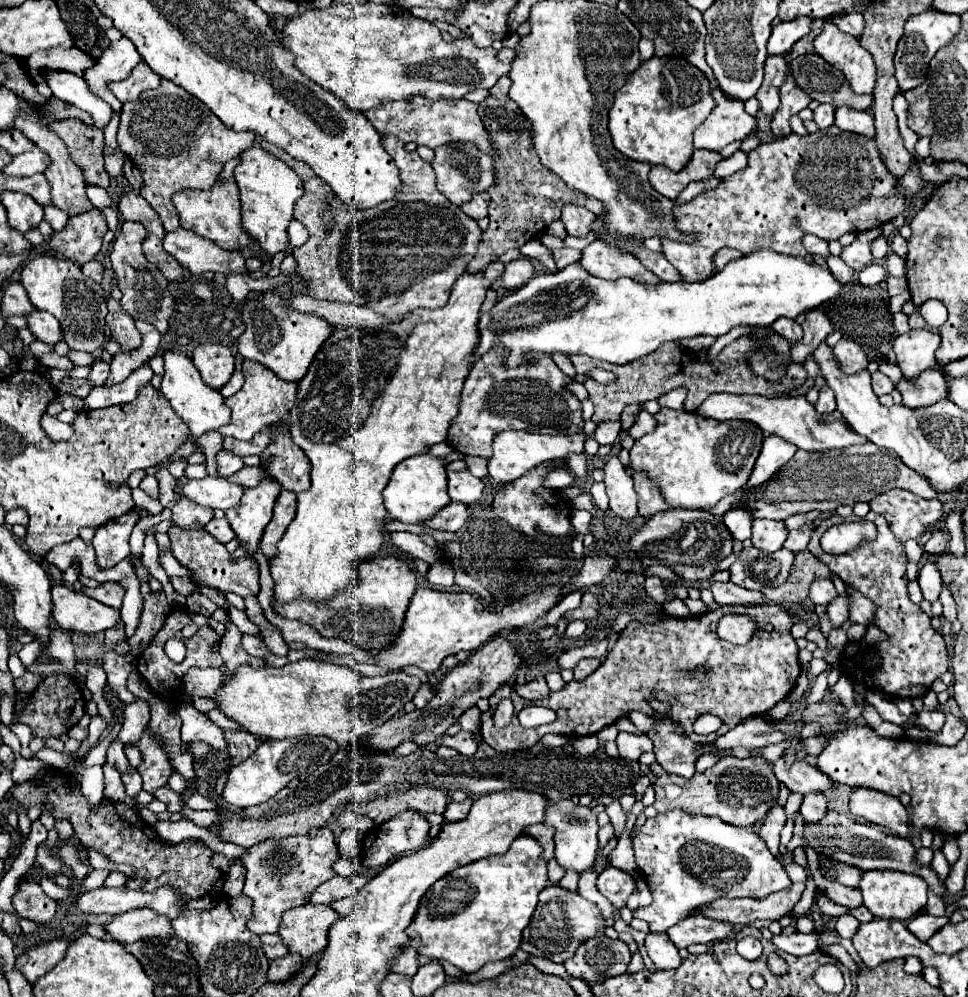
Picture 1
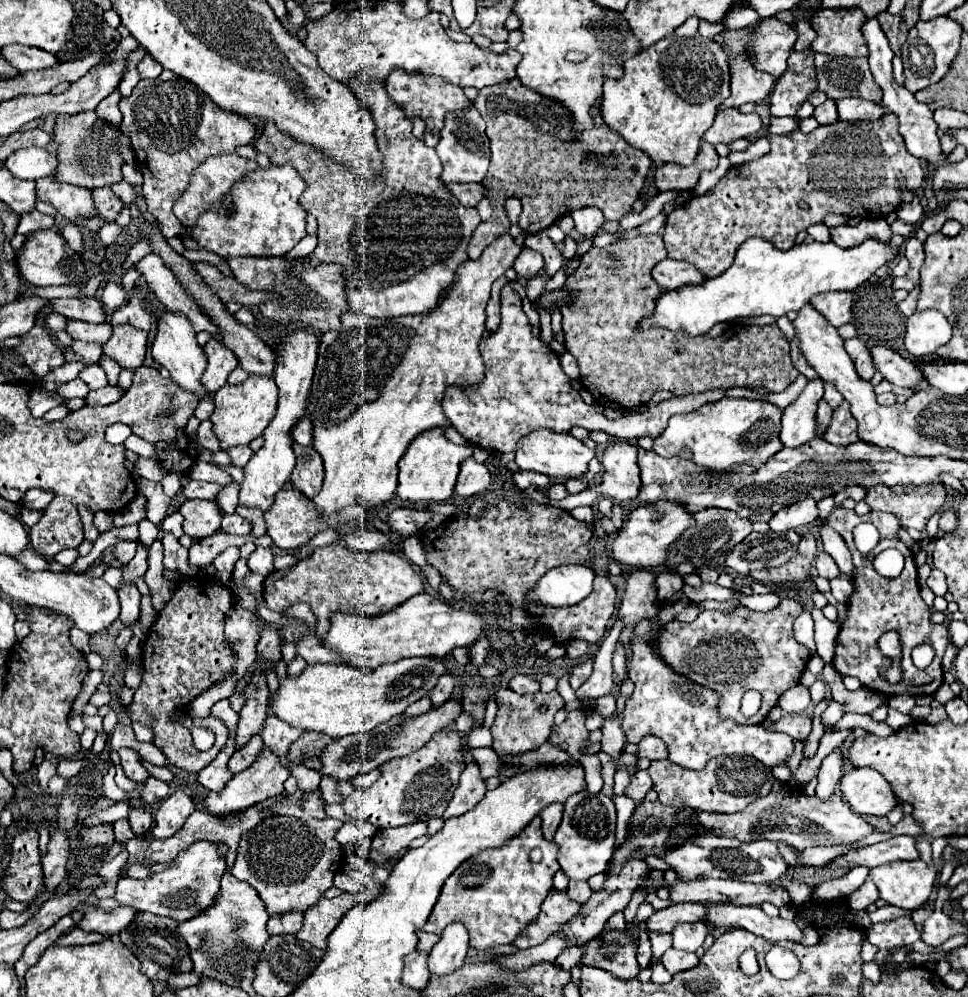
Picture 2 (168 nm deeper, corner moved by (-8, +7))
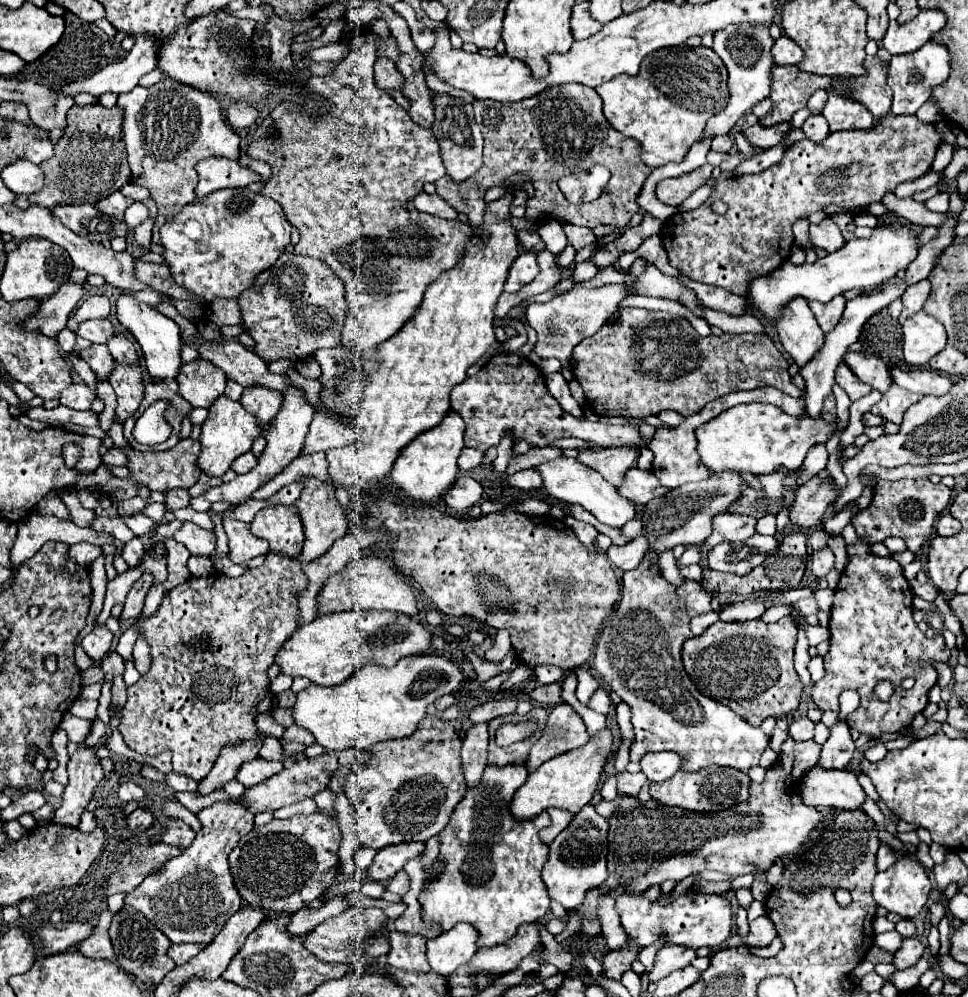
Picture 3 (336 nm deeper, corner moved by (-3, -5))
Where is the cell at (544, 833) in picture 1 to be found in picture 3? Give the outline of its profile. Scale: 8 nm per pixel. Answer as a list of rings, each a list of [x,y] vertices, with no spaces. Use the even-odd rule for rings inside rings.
[[[550,807],[550,809],[548,809],[548,813],[550,813],[550,817],[552,817],[552,823],[550,823],[546,829],[542,829],[542,831],[540,831],[540,837],[542,837],[544,841],[552,843],[552,841],[554,841],[554,837],[570,825],[570,821],[572,821],[574,813],[564,811],[564,809],[554,809],[554,807]]]

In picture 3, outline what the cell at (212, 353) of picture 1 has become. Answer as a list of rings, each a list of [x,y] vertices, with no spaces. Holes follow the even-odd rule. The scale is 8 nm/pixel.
[[[204,359],[186,363],[178,371],[178,393],[190,401],[192,407],[210,407],[224,395],[226,375]]]

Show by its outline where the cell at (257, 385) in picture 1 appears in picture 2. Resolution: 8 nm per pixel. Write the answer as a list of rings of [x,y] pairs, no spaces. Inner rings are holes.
[[[249,375],[243,385],[225,385],[215,393],[215,411],[211,415],[213,431],[221,441],[221,449],[229,449],[233,445],[247,445],[257,439],[265,427],[271,423],[277,411],[279,389],[269,375]]]

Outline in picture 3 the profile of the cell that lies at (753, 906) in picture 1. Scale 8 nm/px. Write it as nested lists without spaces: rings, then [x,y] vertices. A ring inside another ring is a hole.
[[[628,941],[628,949],[624,951],[610,951],[602,959],[602,975],[614,981],[620,981],[622,973],[632,965],[634,959],[638,959],[638,947]]]

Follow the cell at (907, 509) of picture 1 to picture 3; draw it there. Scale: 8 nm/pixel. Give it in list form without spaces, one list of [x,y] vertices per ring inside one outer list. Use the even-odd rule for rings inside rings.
[[[902,479],[902,481],[878,481],[874,487],[874,499],[870,507],[856,517],[852,517],[852,525],[860,539],[866,543],[880,543],[886,537],[900,537],[906,541],[910,551],[918,551],[932,535],[932,525],[936,517],[948,507],[952,491],[942,483],[932,483],[930,479]]]

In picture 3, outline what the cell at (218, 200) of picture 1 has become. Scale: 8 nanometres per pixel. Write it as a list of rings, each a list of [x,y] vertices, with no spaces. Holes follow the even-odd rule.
[[[226,157],[202,159],[196,165],[196,171],[200,179],[196,187],[196,197],[206,197],[226,187],[248,187],[250,183],[256,183],[262,179],[252,169],[242,167],[238,161],[226,159]]]

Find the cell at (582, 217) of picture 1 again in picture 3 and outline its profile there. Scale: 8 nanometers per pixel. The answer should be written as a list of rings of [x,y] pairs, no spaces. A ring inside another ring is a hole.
[[[564,225],[562,229],[564,229],[564,235],[566,235],[568,243],[570,243],[570,245],[574,245],[574,249],[582,249],[582,247],[586,247],[586,245],[590,245],[590,243],[594,243],[594,241],[596,241],[596,237],[594,237],[592,229],[588,229],[588,227]]]

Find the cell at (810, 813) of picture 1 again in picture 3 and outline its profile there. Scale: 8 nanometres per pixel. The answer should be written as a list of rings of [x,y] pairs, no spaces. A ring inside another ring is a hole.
[[[838,715],[838,723],[830,727],[830,737],[822,745],[822,757],[820,765],[826,765],[828,769],[844,769],[850,759],[854,757],[854,741],[850,737],[850,729],[846,723],[846,715]]]

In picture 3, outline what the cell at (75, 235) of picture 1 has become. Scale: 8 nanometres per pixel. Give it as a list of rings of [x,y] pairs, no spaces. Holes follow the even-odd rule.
[[[116,191],[116,193],[112,193],[110,197],[98,201],[96,207],[102,209],[102,213],[106,213],[110,219],[118,219],[118,221],[120,221],[122,215],[124,215],[124,211],[126,211],[126,207],[132,205],[132,203],[134,203],[134,199],[124,197],[120,191]]]

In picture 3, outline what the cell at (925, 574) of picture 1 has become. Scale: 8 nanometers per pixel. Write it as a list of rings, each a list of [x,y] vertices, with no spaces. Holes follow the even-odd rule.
[[[912,579],[910,581],[910,589],[912,589],[912,593],[914,595],[918,595],[918,597],[922,597],[924,601],[934,601],[936,597],[938,597],[938,589],[928,581],[928,583],[918,583],[916,579]]]

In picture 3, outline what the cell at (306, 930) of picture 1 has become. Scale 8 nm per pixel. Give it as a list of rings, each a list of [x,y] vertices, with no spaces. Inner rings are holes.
[[[350,907],[338,917],[332,917],[320,923],[312,933],[308,933],[304,945],[310,953],[314,953],[322,961],[346,963],[352,969],[368,969],[390,951],[388,933],[390,933],[390,919],[382,909]]]

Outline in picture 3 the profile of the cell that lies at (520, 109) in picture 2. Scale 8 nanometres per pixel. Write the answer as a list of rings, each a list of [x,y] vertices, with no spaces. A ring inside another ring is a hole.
[[[566,83],[518,103],[476,99],[472,105],[484,137],[484,163],[468,181],[456,183],[444,175],[434,183],[436,193],[458,209],[458,213],[466,213],[472,227],[482,223],[486,207],[484,193],[494,185],[502,185],[514,173],[526,173],[532,177],[536,193],[528,201],[526,217],[536,223],[544,223],[548,219],[546,215],[552,213],[574,225],[584,225],[590,229],[598,225],[616,225],[624,229],[640,211],[636,199],[652,169],[640,159],[638,141],[622,137],[622,133],[610,127],[602,113],[602,99],[592,87]],[[590,165],[606,165],[610,169],[612,179],[606,185],[606,197],[600,197],[590,205],[570,205],[564,201],[562,191],[558,189],[558,179],[588,169]]]

